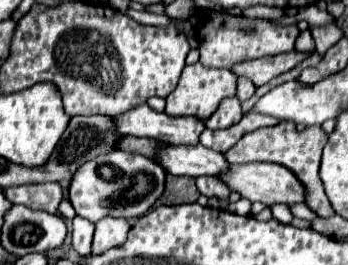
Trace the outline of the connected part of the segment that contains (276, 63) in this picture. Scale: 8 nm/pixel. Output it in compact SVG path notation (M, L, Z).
M291 51L291 53L283 53L283 55L273 55L273 57L261 57L261 59L253 59L253 61L243 61L243 63L233 65L231 71L235 75L249 77L253 81L253 85L259 87L263 83L269 83L277 75L293 69L305 57L309 57L309 53Z

